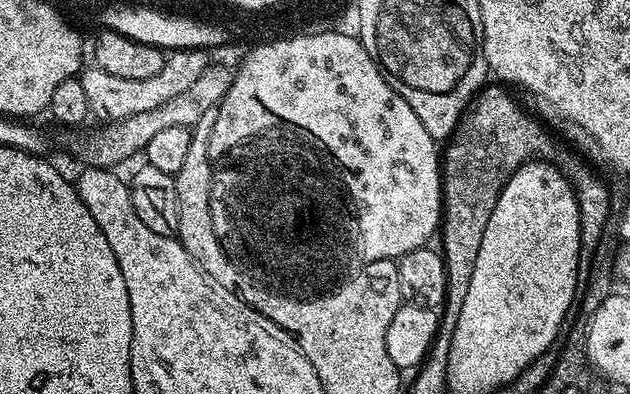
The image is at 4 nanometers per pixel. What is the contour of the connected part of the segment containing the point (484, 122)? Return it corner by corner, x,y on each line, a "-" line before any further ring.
495,82
480,88
451,131
445,144
447,149
444,147
441,152
441,255
445,266
441,315
447,324
439,324
439,328
447,328
447,332
453,332
457,326
457,314
461,314
461,302
465,302
465,293
469,291
473,266
477,266
481,234
485,234
485,222
489,222
489,214
493,214
505,182
522,164
536,157
550,161
555,152
552,133
543,121
528,109
527,113
506,91
510,92

